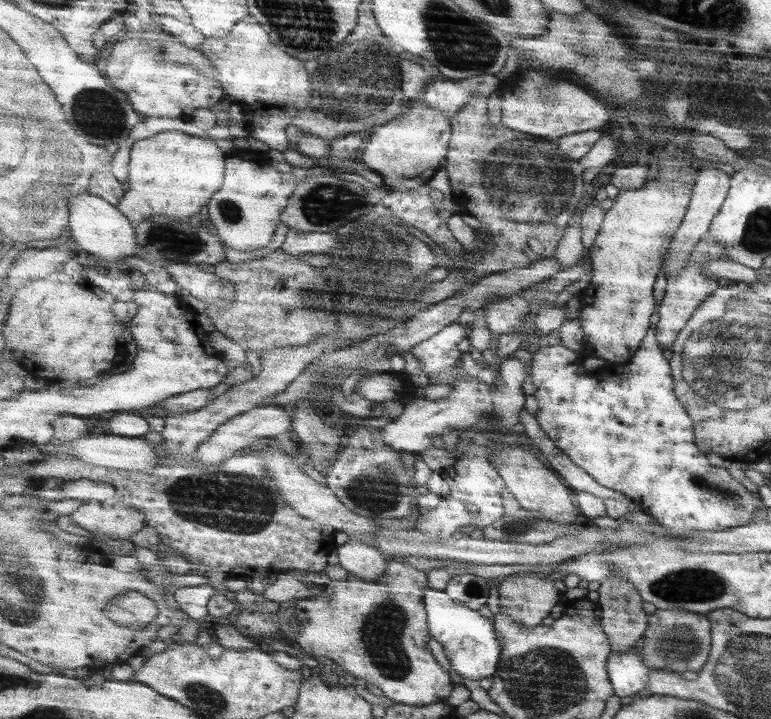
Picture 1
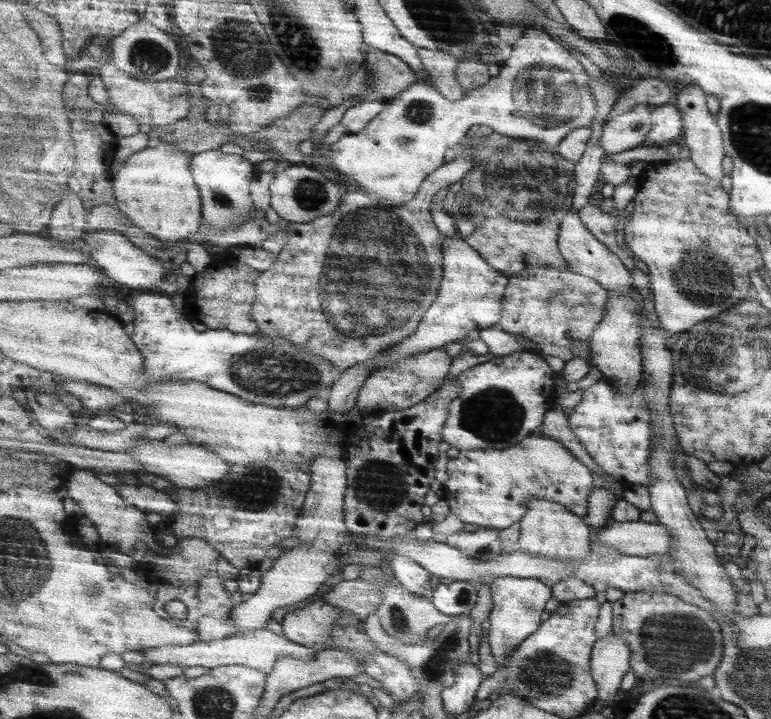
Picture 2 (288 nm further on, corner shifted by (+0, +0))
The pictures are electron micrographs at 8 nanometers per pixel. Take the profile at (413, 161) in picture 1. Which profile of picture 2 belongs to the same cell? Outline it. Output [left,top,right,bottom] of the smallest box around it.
[331,28,597,206]

